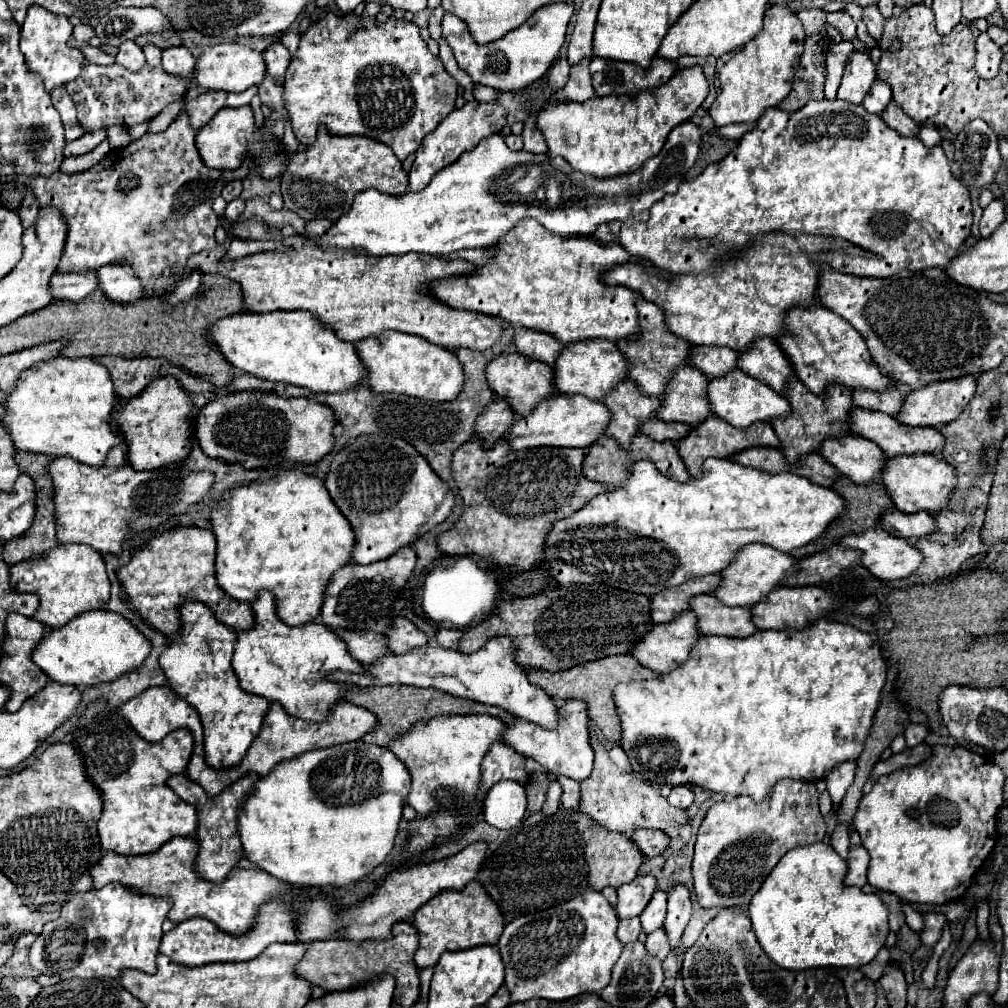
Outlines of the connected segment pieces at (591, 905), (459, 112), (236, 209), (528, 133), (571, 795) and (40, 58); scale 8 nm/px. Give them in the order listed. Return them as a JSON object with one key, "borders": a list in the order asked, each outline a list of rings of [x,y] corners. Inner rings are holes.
{"borders":[[[[587,890],[549,910],[513,918],[497,942],[505,964],[505,986],[511,994],[511,1002],[531,998],[559,1002],[585,992],[599,994],[609,984],[611,968],[623,950],[615,936],[617,924],[615,908],[595,890]]],[[[467,102],[463,108],[453,110],[441,124],[431,132],[427,138],[423,138],[423,144],[415,152],[415,162],[409,172],[409,190],[423,190],[431,178],[445,166],[453,164],[463,152],[469,148],[475,148],[483,138],[501,132],[507,124],[507,112],[501,104],[479,104],[479,102]]],[[[235,198],[235,200],[231,200],[231,202],[227,204],[225,218],[227,218],[229,222],[237,222],[237,218],[243,214],[243,210],[245,210],[245,202],[243,202],[241,198]]],[[[531,114],[531,118],[525,122],[525,130],[521,136],[523,136],[527,152],[533,152],[533,154],[545,154],[547,152],[547,144],[543,140],[541,132],[535,128],[535,114]]],[[[556,776],[556,780],[563,788],[559,808],[577,808],[579,810],[579,782],[565,776]]],[[[37,4],[35,8],[31,8],[31,12],[27,12],[27,20],[21,28],[21,52],[25,56],[29,72],[41,76],[47,92],[75,80],[87,64],[83,52],[69,46],[71,36],[73,36],[73,24],[67,20],[67,16],[55,16],[45,8],[39,8]]]]}

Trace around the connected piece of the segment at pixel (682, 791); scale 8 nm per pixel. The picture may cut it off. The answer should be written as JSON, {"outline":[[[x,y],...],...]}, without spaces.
{"outline":[[[673,786],[669,794],[669,804],[675,808],[689,808],[693,804],[693,790],[689,786]]]}

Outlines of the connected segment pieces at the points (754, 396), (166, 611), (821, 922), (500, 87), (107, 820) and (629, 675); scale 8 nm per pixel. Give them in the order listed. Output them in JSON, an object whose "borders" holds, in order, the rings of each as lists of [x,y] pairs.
{"borders":[[[[731,372],[731,376],[723,376],[723,380],[711,380],[711,408],[715,408],[715,414],[737,428],[749,428],[755,422],[773,422],[775,418],[787,418],[791,414],[791,404],[785,396],[745,372]]],[[[175,528],[167,534],[153,538],[133,558],[127,566],[117,570],[117,576],[129,596],[131,608],[135,608],[145,620],[151,622],[159,632],[173,636],[181,632],[181,604],[187,600],[199,600],[215,610],[219,622],[245,632],[255,626],[255,616],[249,602],[233,600],[217,584],[215,576],[215,554],[217,540],[211,530],[203,528]]],[[[825,842],[787,852],[771,870],[771,876],[767,876],[763,888],[759,888],[749,904],[749,916],[761,948],[775,964],[787,970],[809,970],[823,966],[857,968],[871,962],[885,946],[885,936],[889,932],[885,904],[875,894],[865,894],[861,888],[847,886],[843,882],[845,874],[847,862],[833,850],[831,844]]],[[[547,4],[539,10],[533,12],[533,16],[521,24],[519,28],[511,30],[503,38],[487,44],[487,46],[477,46],[471,40],[471,34],[467,32],[467,26],[461,24],[453,14],[443,16],[443,38],[449,42],[449,46],[455,52],[459,68],[463,68],[475,84],[491,86],[497,92],[519,92],[525,90],[527,86],[535,84],[539,78],[545,76],[549,66],[557,60],[559,50],[565,42],[567,26],[573,16],[573,4]]],[[[103,700],[91,704],[79,716],[79,736],[75,744],[85,758],[87,774],[97,782],[105,800],[105,810],[97,822],[101,850],[123,856],[149,854],[173,836],[195,836],[197,812],[193,806],[181,802],[167,786],[169,776],[187,770],[193,754],[193,734],[189,730],[175,730],[161,742],[147,742],[123,724],[117,708],[107,710],[99,704],[103,704]]],[[[625,654],[625,656],[607,656],[601,660],[595,660],[591,664],[579,664],[575,668],[563,670],[563,672],[545,672],[545,670],[529,670],[527,672],[529,680],[543,690],[547,690],[551,696],[557,700],[583,700],[589,706],[589,716],[591,720],[599,726],[603,736],[611,742],[619,742],[621,738],[621,720],[617,714],[617,706],[613,700],[613,690],[619,682],[631,682],[631,680],[647,680],[647,678],[657,678],[659,672],[651,672],[643,664],[639,664],[637,658]]]]}

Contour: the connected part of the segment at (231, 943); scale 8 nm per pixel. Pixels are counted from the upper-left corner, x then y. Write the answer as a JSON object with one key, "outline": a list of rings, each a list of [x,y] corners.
{"outline":[[[267,904],[267,908],[263,908],[263,912],[259,914],[259,920],[255,922],[255,928],[251,928],[247,936],[231,936],[219,930],[207,918],[189,918],[185,922],[179,922],[161,938],[159,952],[169,956],[175,964],[195,968],[211,962],[247,962],[251,958],[257,958],[273,942],[295,942],[295,926],[291,924],[291,912],[287,912],[283,904]]]}

